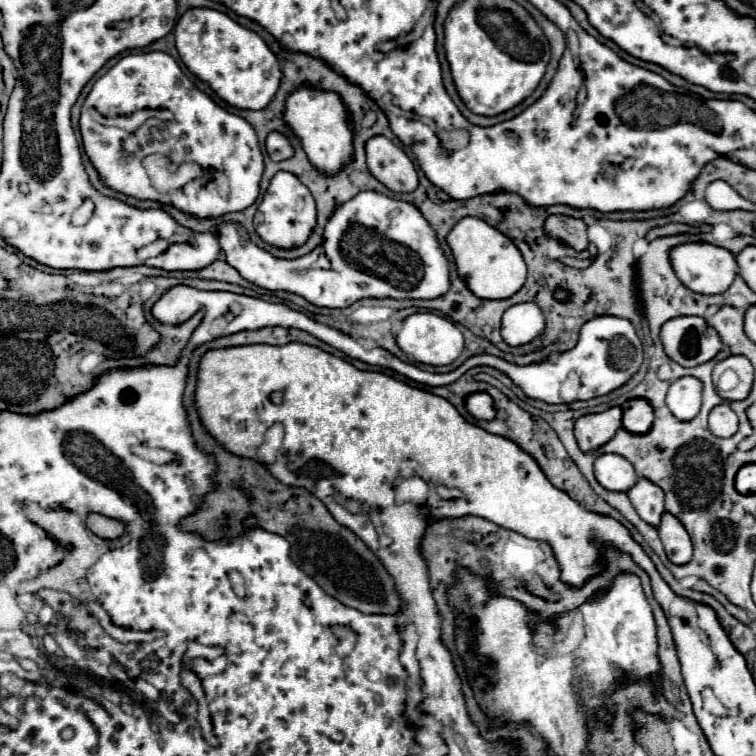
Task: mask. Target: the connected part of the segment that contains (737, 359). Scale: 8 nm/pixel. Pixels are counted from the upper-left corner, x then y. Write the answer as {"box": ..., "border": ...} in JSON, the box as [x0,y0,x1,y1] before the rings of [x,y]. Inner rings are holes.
{"box":[712,355,754,401],"border":[[[730,355],[730,357],[726,357],[726,359],[722,359],[722,361],[716,363],[712,377],[714,377],[714,387],[716,387],[716,391],[718,391],[718,395],[722,399],[726,399],[726,401],[740,401],[740,399],[746,399],[748,393],[750,393],[750,389],[752,389],[754,369],[752,369],[752,363],[744,355]],[[728,369],[736,371],[738,385],[732,387],[732,389],[728,389],[728,391],[722,391],[718,387],[718,381],[720,381],[722,371],[728,371]]]}

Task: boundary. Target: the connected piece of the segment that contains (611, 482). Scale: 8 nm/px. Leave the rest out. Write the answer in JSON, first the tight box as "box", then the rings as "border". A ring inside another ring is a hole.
{"box":[594,453,638,491],"border":[[[602,453],[594,461],[594,473],[600,485],[610,491],[628,491],[638,481],[632,463],[616,453]]]}

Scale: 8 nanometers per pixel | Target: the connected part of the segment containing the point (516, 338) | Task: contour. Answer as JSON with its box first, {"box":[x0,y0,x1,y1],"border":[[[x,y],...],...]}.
{"box":[502,303,544,345],"border":[[[520,303],[510,307],[502,319],[502,337],[508,345],[524,345],[544,331],[544,317],[538,305]]]}

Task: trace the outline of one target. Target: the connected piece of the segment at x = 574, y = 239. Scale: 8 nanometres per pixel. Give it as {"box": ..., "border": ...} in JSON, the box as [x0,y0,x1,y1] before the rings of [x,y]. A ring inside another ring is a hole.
{"box":[544,215,588,251],"border":[[[552,215],[546,219],[544,229],[550,237],[564,241],[566,245],[574,247],[576,251],[584,251],[588,247],[588,235],[586,235],[586,223],[582,219],[574,219],[568,215]]]}

